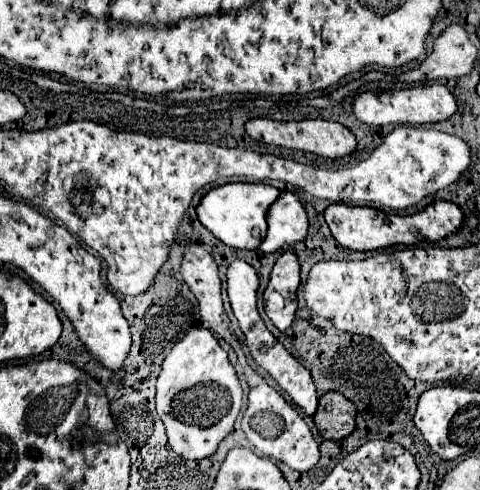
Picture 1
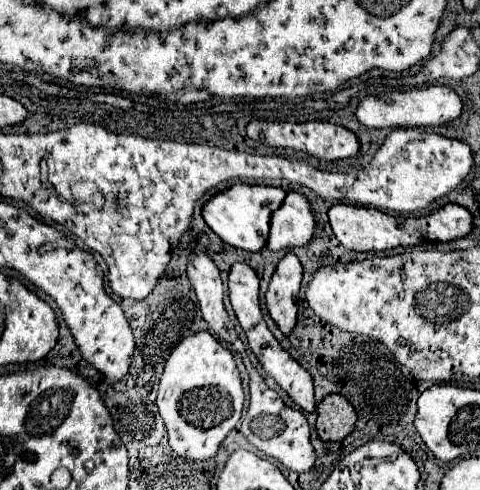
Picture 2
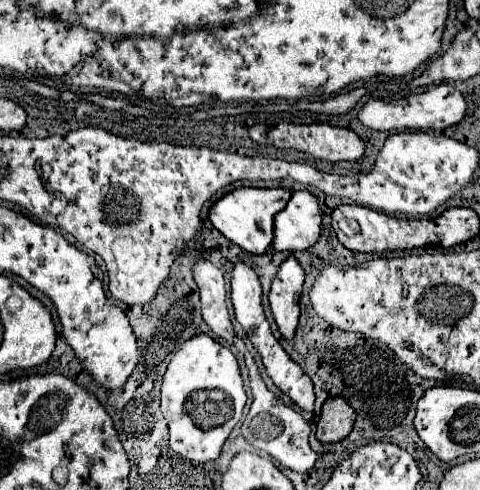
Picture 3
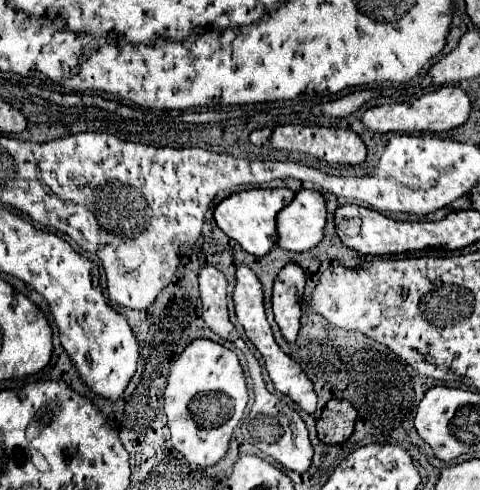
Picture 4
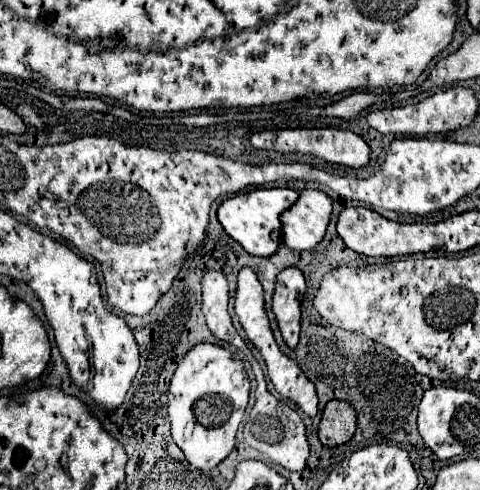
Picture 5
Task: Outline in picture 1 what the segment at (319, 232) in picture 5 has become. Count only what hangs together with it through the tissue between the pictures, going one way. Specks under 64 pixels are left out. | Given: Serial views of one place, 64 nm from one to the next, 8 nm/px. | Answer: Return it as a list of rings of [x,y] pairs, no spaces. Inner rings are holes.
[[[282,192],[266,212],[266,238],[260,242],[260,252],[276,252],[288,244],[302,242],[308,232],[308,218],[300,200],[292,192]]]

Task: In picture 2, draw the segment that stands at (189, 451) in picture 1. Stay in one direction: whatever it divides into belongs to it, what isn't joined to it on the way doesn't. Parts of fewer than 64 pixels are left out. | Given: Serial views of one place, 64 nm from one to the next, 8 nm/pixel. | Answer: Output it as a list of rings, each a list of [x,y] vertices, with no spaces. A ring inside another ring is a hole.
[[[196,332],[172,350],[160,376],[156,406],[166,424],[170,448],[178,456],[190,460],[216,456],[220,442],[240,420],[242,404],[242,380],[234,358],[210,332]]]

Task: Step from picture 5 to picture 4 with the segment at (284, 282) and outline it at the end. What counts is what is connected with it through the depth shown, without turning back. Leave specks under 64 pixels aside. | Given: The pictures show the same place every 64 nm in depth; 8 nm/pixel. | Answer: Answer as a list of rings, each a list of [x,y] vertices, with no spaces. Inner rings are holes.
[[[288,262],[276,276],[272,290],[272,310],[282,336],[294,342],[300,330],[300,302],[306,276],[296,262]]]

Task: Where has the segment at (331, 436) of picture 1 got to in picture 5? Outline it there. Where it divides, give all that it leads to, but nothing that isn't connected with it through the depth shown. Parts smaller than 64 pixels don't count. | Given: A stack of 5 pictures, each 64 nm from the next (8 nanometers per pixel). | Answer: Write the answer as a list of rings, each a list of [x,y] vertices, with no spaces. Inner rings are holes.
[[[330,400],[318,424],[318,438],[324,446],[346,444],[356,430],[356,412],[348,402]]]

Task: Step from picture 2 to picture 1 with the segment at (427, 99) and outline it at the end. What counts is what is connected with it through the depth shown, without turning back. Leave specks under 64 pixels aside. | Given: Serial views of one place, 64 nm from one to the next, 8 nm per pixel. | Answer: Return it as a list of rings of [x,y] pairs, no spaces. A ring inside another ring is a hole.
[[[442,84],[430,86],[414,86],[406,90],[390,90],[390,92],[362,92],[352,102],[354,116],[370,126],[386,126],[386,124],[430,124],[448,120],[456,112],[456,98]]]

